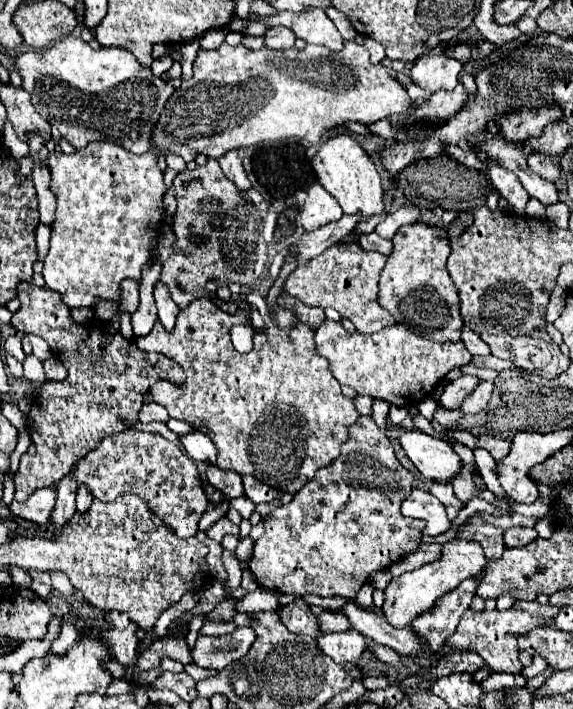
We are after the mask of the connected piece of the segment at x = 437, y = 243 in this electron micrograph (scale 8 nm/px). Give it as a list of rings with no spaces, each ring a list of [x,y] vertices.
[[[422,222],[402,226],[394,238],[394,250],[380,276],[378,304],[386,308],[396,322],[408,326],[414,334],[436,342],[456,342],[460,340],[462,318],[458,304],[458,290],[452,284],[446,260],[450,256],[450,244],[446,228],[428,226]]]

